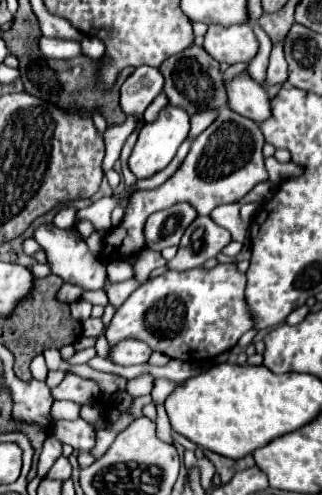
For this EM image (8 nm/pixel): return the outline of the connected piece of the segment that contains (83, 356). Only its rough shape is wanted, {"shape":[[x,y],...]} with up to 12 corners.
{"shape":[[84,349],[66,360],[84,364],[97,355],[96,349]]}

